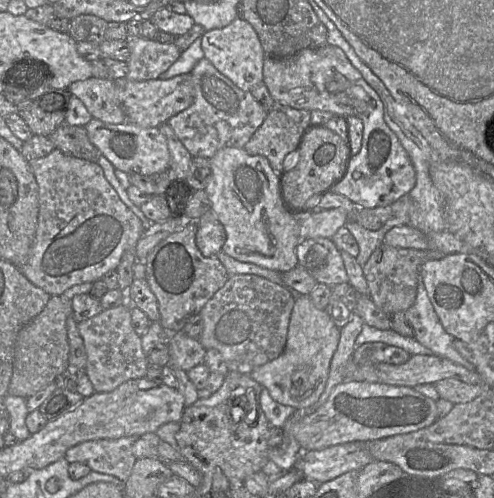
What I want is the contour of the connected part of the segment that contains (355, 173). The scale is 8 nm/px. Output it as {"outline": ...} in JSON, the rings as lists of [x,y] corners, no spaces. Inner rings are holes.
{"outline":[[[325,45],[319,48],[305,48],[294,55],[287,58],[276,58],[271,56],[265,56],[264,64],[263,64],[263,83],[267,87],[270,95],[276,102],[276,107],[286,108],[291,107],[295,109],[305,109],[305,110],[321,110],[332,113],[334,116],[340,116],[343,118],[347,117],[357,117],[363,123],[363,135],[362,135],[362,143],[361,149],[356,155],[351,155],[348,165],[347,171],[344,179],[335,186],[333,192],[336,194],[340,194],[348,198],[351,202],[353,202],[357,208],[375,208],[375,207],[383,207],[383,206],[391,206],[394,202],[396,202],[399,198],[404,195],[408,195],[409,192],[413,189],[416,182],[416,173],[414,167],[410,161],[410,158],[401,145],[397,136],[391,131],[391,129],[387,126],[386,122],[383,118],[383,105],[375,90],[363,79],[360,72],[350,63],[344,52],[336,46]]]}

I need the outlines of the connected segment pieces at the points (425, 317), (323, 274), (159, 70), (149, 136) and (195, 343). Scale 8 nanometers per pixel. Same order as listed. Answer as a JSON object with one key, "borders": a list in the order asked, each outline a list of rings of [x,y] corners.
{"borders":[[[[419,272],[419,282],[417,286],[417,294],[414,304],[405,311],[405,315],[407,320],[413,327],[414,337],[415,339],[427,347],[433,352],[433,355],[446,358],[451,360],[452,362],[459,364],[465,367],[468,370],[473,370],[474,366],[467,361],[462,355],[455,349],[454,340],[455,338],[448,334],[443,328],[432,304],[428,297],[427,291],[422,282],[420,272]]],[[[330,238],[301,239],[296,246],[298,265],[318,284],[335,286],[348,283],[340,251]]],[[[140,36],[126,39],[130,56],[126,61],[128,81],[158,79],[182,53],[174,43],[160,43]]],[[[93,118],[85,126],[90,142],[114,166],[125,173],[151,175],[170,168],[170,153],[165,136],[158,127],[142,128],[129,122],[107,124]]],[[[183,331],[169,334],[169,362],[171,368],[188,371],[194,366],[204,363],[206,349],[196,338],[187,336]]]]}

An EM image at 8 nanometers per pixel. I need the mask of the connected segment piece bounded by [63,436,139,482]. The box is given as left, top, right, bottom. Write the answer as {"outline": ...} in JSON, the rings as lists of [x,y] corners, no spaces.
{"outline":[[[138,436],[85,441],[69,448],[63,457],[69,464],[80,462],[91,471],[109,474],[125,482],[136,461],[132,445]]]}

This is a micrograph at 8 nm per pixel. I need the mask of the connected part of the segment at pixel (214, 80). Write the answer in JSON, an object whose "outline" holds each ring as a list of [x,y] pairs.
{"outline":[[[205,57],[191,71],[194,87],[192,104],[172,116],[167,124],[192,157],[210,159],[223,147],[243,148],[263,123],[268,110],[255,100],[250,91],[238,88]]]}

